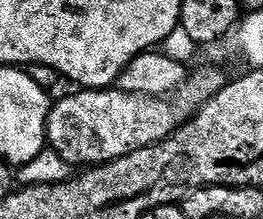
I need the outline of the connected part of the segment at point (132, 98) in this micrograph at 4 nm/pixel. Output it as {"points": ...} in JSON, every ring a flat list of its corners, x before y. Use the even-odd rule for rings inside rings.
{"points":[[204,67,201,71,193,70,188,80,177,91,167,97,158,95,139,95,138,93,126,93,119,89,80,89,77,95,68,95,61,103,53,106,48,115,47,146,62,157,62,161,73,165,103,165,113,163,116,159,126,157,143,147,149,147,160,143,164,139,171,139,189,119,195,116,201,107,205,107,225,85,226,76,220,71,211,71]]}

